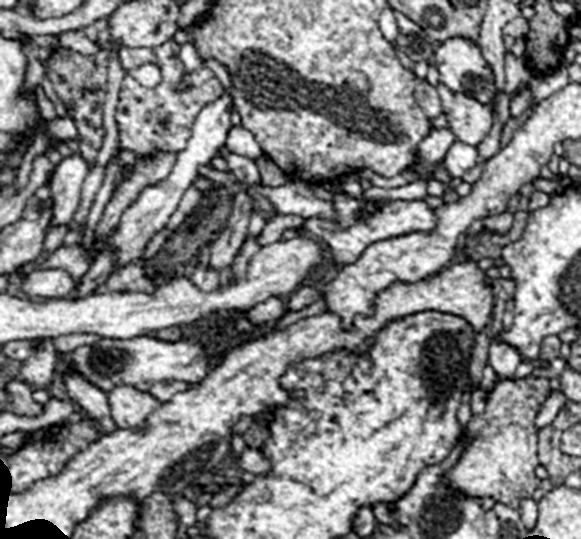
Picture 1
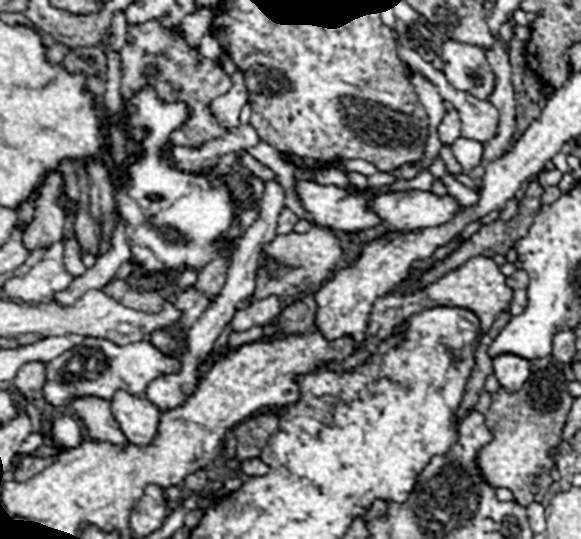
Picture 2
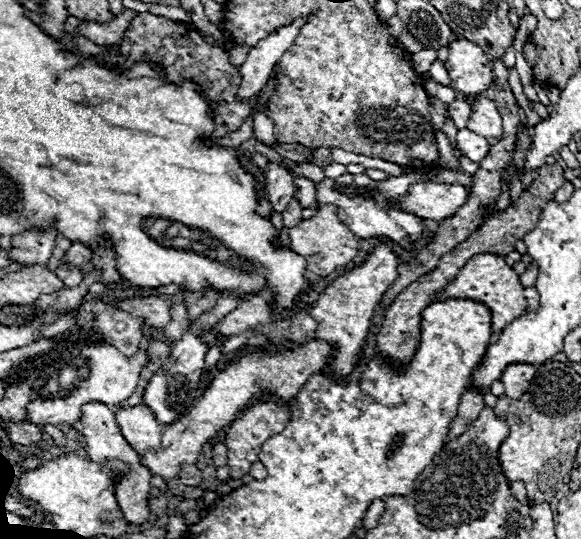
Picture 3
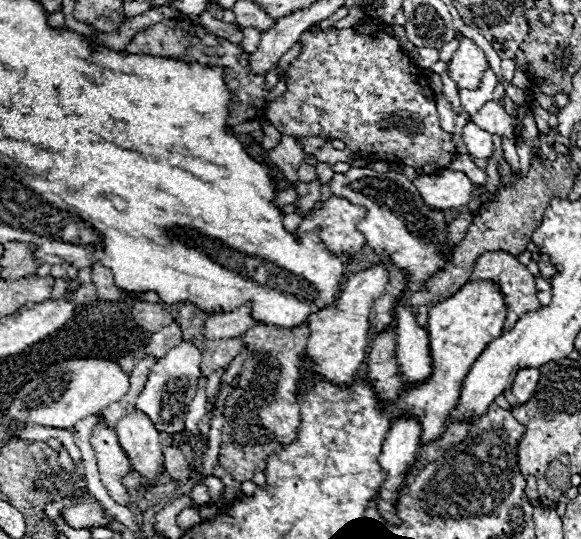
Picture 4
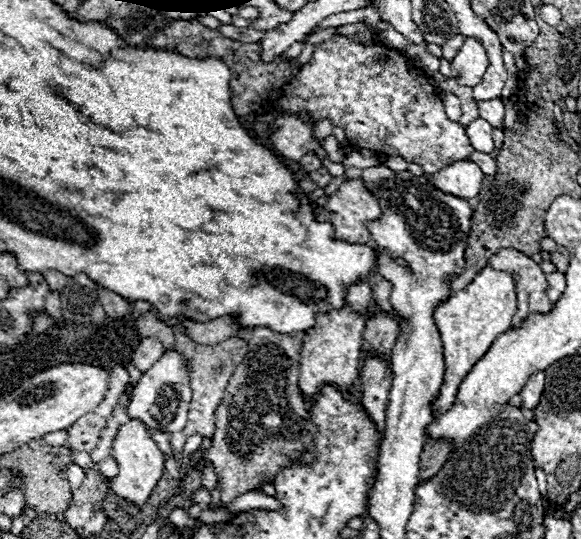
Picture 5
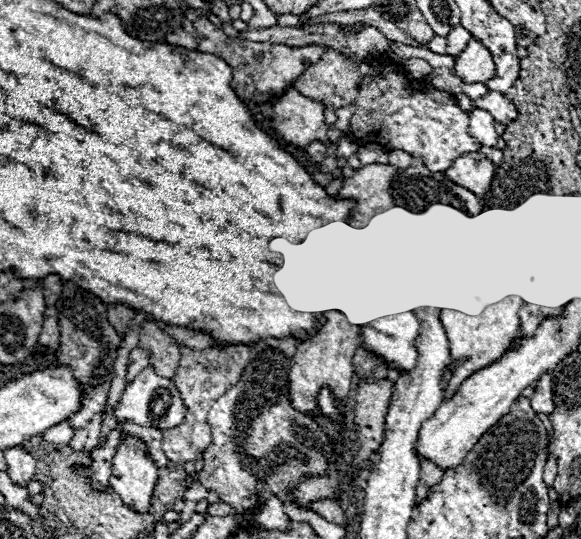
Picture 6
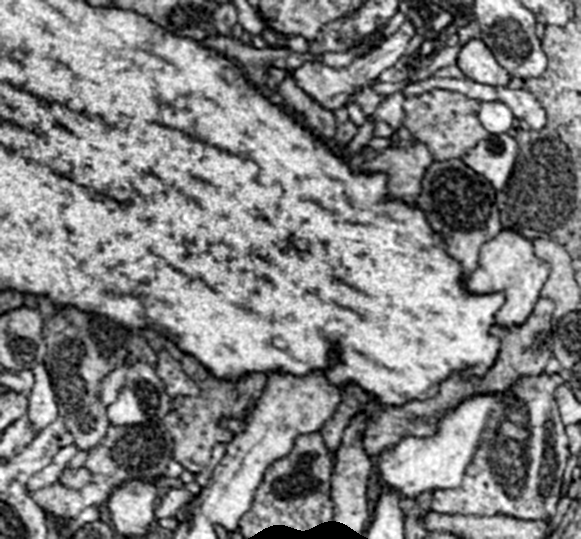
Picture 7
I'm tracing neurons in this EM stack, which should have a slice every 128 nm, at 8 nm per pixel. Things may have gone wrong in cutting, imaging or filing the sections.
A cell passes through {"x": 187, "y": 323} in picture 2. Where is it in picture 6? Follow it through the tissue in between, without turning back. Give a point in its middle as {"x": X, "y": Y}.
{"x": 139, "y": 359}

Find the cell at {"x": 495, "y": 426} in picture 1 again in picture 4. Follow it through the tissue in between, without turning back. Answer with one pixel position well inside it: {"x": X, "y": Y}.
{"x": 557, "y": 419}

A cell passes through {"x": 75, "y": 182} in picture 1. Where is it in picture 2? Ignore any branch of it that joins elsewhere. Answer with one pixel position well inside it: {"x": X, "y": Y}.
{"x": 47, "y": 227}

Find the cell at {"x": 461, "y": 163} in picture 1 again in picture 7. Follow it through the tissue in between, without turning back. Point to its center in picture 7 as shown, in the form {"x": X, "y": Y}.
{"x": 496, "y": 117}

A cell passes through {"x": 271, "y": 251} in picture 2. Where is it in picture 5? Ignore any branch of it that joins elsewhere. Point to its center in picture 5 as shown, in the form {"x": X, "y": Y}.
{"x": 352, "y": 208}

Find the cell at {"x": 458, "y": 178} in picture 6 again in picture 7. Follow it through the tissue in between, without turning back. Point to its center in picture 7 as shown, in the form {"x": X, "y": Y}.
{"x": 494, "y": 159}

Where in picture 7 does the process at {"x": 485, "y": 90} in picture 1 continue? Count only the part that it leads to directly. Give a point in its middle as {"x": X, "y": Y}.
{"x": 475, "y": 60}

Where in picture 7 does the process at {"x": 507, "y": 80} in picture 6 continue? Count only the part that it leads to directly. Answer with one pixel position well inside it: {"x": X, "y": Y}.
{"x": 509, "y": 30}

